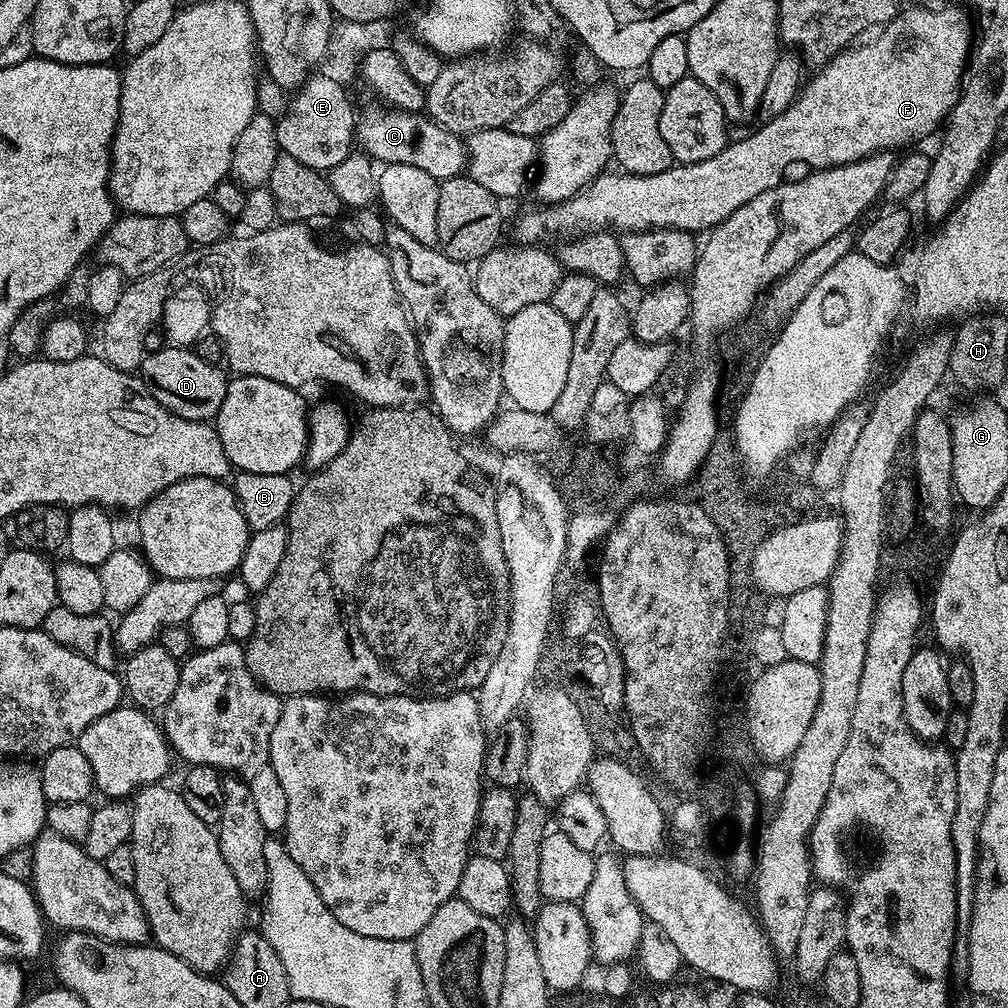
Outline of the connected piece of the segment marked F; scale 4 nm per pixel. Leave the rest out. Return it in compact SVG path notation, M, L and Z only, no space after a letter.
M924 6L924 8L908 8L897 11L895 18L888 24L883 25L875 33L873 40L865 39L863 42L853 43L851 46L844 49L827 64L819 69L820 72L812 81L805 83L801 87L796 100L786 110L782 110L782 114L778 114L778 118L761 123L760 129L757 132L752 132L749 136L744 136L741 140L733 139L727 148L721 150L718 154L714 154L714 158L706 158L706 162L698 162L697 164L676 164L673 167L666 169L662 174L650 174L649 176L633 176L625 174L623 171L613 170L605 171L603 174L596 177L588 187L582 189L578 194L574 194L568 200L563 200L557 204L546 204L543 206L535 206L536 208L528 208L516 220L516 236L521 245L524 246L552 246L557 242L568 242L573 238L581 236L589 236L591 232L603 232L605 229L615 230L617 233L647 233L649 230L663 230L668 228L676 228L678 231L690 232L693 234L704 234L709 230L721 224L726 218L730 218L730 214L734 214L734 210L738 210L746 202L750 202L754 198L758 198L758 194L766 194L766 190L770 190L774 186L782 183L784 171L791 164L805 164L805 169L819 170L822 168L833 168L834 166L842 166L849 164L855 160L861 160L867 156L872 156L876 152L886 152L889 150L897 150L903 144L912 144L915 140L920 140L923 136L928 136L932 131L939 129L941 125L948 119L948 115L952 113L952 107L958 102L960 97L960 87L964 83L964 73L968 66L970 53L974 47L974 24L968 21L969 13L963 7L952 8Z

